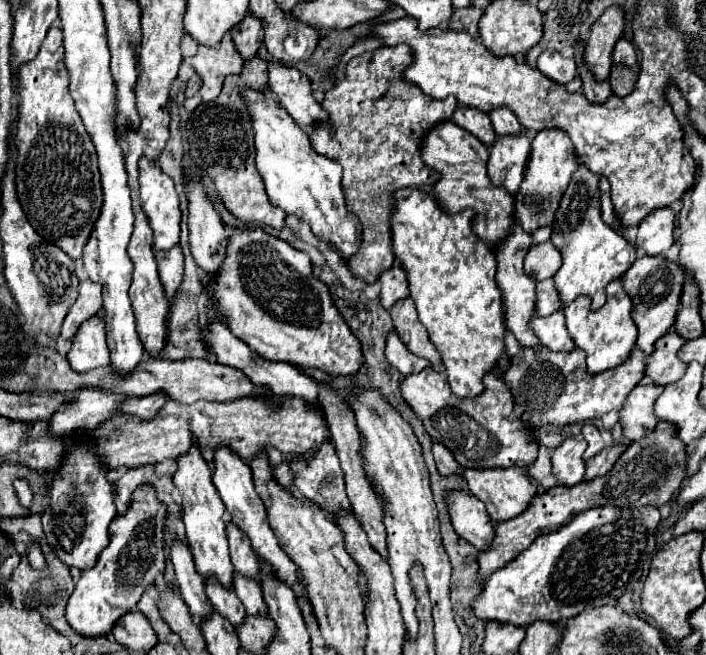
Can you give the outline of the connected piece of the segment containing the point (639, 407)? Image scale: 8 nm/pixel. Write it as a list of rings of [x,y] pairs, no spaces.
[[[638,384],[630,392],[624,408],[620,410],[620,424],[630,440],[640,440],[660,422],[660,418],[654,416],[654,402],[662,394],[662,390],[664,386],[658,384]]]

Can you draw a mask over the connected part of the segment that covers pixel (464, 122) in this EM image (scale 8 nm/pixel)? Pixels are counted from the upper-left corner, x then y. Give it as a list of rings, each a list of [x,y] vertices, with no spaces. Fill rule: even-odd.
[[[458,106],[452,122],[464,130],[468,130],[470,134],[478,136],[480,142],[484,142],[486,146],[492,146],[496,140],[492,122],[488,114],[482,114],[482,110],[474,110],[474,108],[466,108],[466,106]]]

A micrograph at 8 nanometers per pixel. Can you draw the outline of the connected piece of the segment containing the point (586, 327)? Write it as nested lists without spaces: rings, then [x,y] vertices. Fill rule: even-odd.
[[[622,278],[612,280],[606,286],[606,292],[608,292],[608,300],[598,310],[590,308],[588,296],[578,296],[570,302],[570,306],[564,308],[566,328],[572,336],[572,340],[576,342],[576,346],[586,352],[586,362],[588,362],[590,374],[598,374],[598,372],[604,372],[604,370],[610,370],[610,368],[622,364],[628,358],[630,350],[636,346],[636,326],[630,316],[632,298],[626,294],[624,286],[622,286]]]

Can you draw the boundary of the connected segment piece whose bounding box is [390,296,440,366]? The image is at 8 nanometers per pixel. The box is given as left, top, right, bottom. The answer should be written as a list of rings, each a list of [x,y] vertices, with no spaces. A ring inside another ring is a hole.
[[[408,296],[400,302],[396,302],[390,308],[390,314],[392,314],[392,320],[394,320],[394,330],[400,336],[400,340],[406,344],[406,348],[412,354],[430,360],[432,366],[438,366],[440,364],[440,354],[434,348],[434,342],[430,340],[428,330],[418,320],[416,306],[414,306],[412,298]]]

